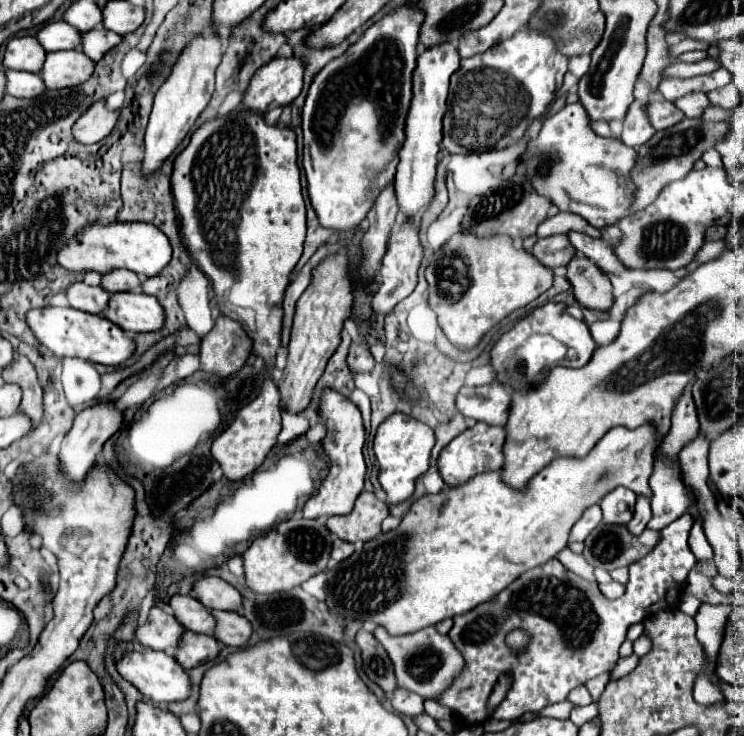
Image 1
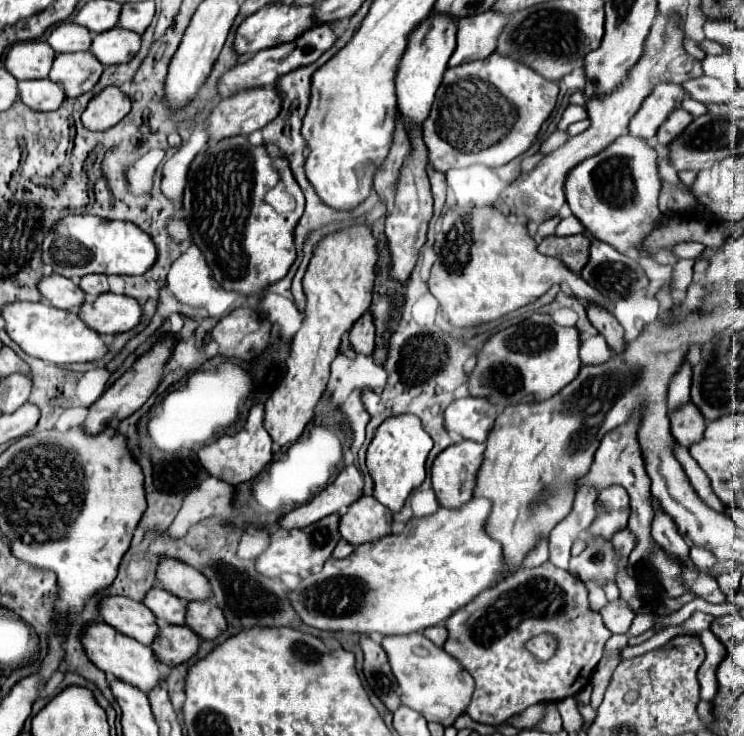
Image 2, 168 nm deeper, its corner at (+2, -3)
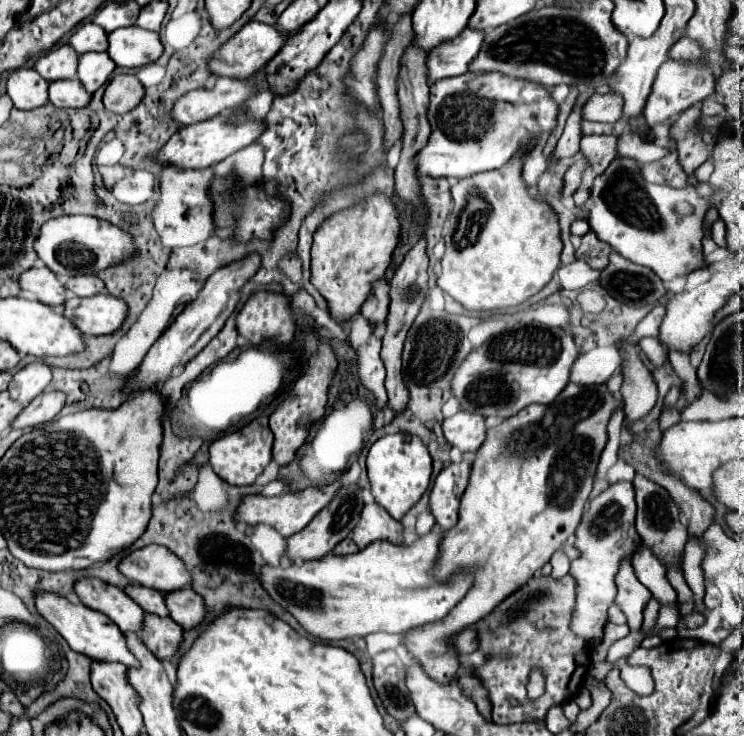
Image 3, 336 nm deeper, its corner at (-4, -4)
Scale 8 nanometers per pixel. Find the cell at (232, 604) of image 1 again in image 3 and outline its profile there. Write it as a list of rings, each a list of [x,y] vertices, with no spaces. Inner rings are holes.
[[[149,544],[127,554],[119,564],[119,570],[131,582],[161,592],[175,592],[193,584],[185,562],[179,556],[173,556],[169,548],[159,544]]]

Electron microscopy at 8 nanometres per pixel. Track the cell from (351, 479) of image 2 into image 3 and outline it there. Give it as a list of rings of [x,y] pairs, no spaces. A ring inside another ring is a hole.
[[[333,482],[331,486],[321,486],[321,488],[307,488],[303,492],[287,492],[283,496],[273,496],[273,498],[265,498],[261,494],[257,496],[247,496],[241,506],[237,508],[237,520],[239,522],[247,522],[247,524],[269,524],[273,528],[277,528],[277,532],[285,538],[293,536],[295,532],[303,530],[319,512],[321,508],[325,508],[341,490],[341,482]]]

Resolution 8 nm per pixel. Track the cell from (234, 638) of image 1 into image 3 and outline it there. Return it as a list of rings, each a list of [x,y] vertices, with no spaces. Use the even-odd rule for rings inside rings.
[[[183,588],[183,590],[169,592],[167,594],[167,608],[171,612],[169,616],[179,626],[183,626],[185,630],[191,630],[191,628],[199,626],[205,620],[205,616],[207,616],[205,602],[191,588]]]

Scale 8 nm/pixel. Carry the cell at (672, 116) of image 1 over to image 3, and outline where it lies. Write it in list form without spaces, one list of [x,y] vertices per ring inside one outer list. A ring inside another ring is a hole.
[[[691,106],[673,122],[669,130],[669,138],[677,142],[677,154],[679,164],[689,174],[689,184],[697,184],[693,170],[699,168],[711,154],[709,144],[703,142],[703,136],[699,132],[699,118],[701,118],[701,106]]]

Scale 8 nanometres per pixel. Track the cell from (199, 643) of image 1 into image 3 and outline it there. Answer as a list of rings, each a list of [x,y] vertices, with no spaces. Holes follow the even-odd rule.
[[[153,614],[145,616],[145,628],[141,636],[143,644],[159,660],[171,660],[183,644],[183,628],[171,618],[159,618]]]

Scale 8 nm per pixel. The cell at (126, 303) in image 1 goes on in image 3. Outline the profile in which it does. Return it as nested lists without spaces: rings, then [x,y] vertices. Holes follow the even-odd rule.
[[[97,294],[91,298],[69,298],[65,302],[65,316],[87,336],[113,334],[127,318],[129,306],[109,294]]]

